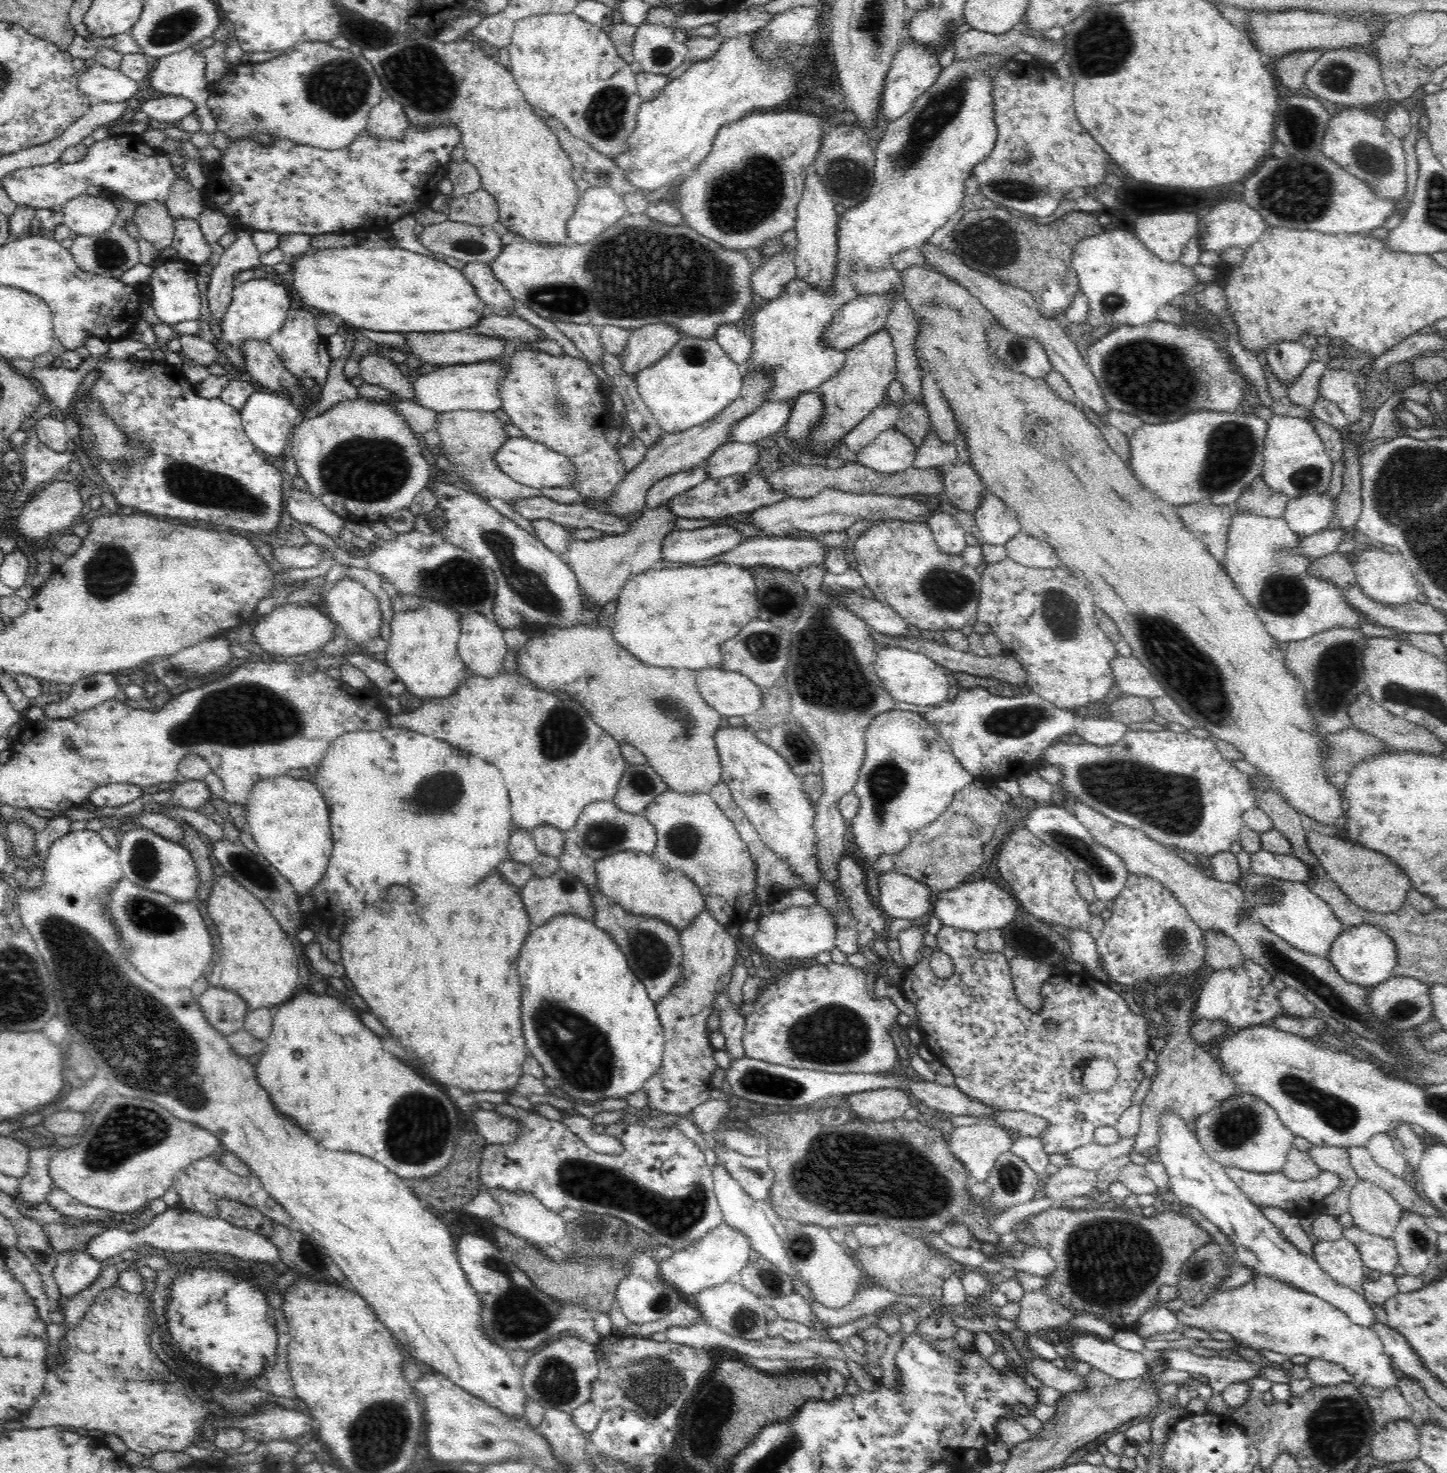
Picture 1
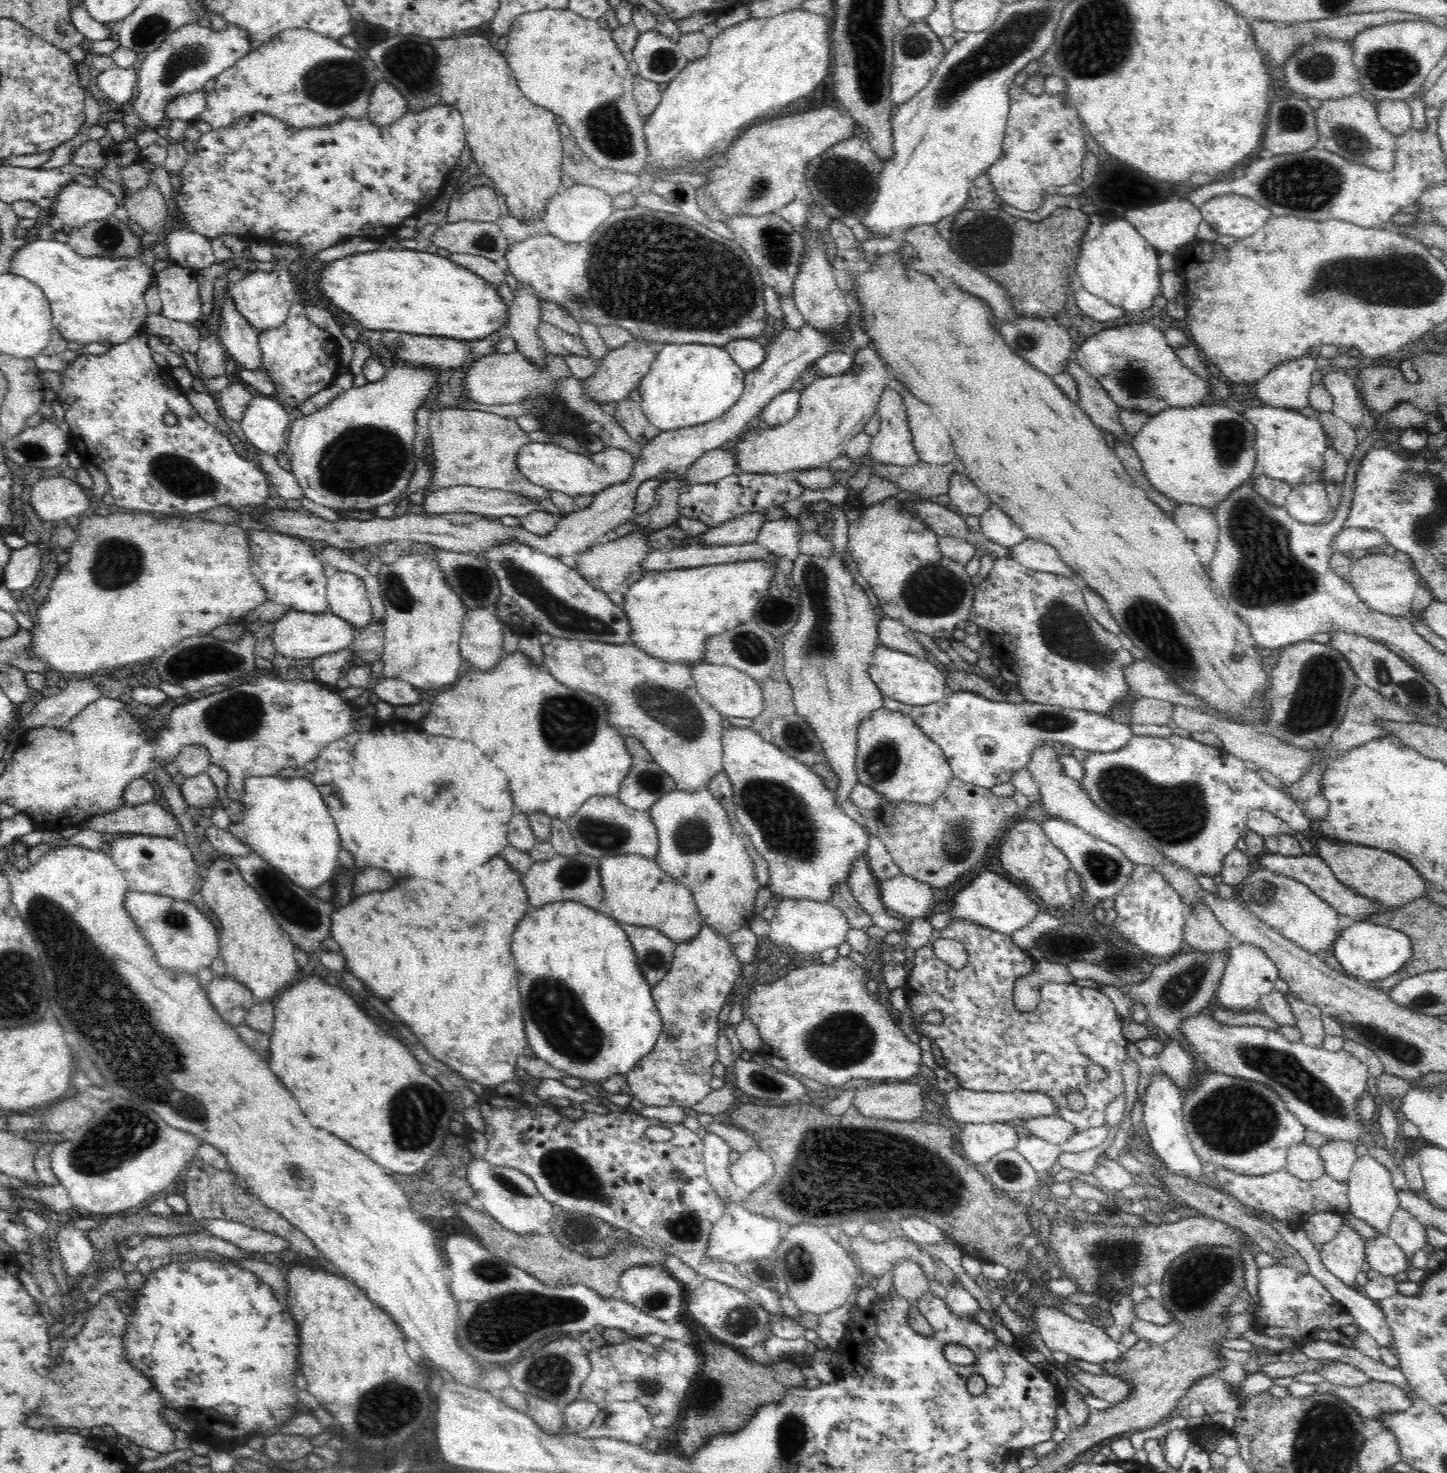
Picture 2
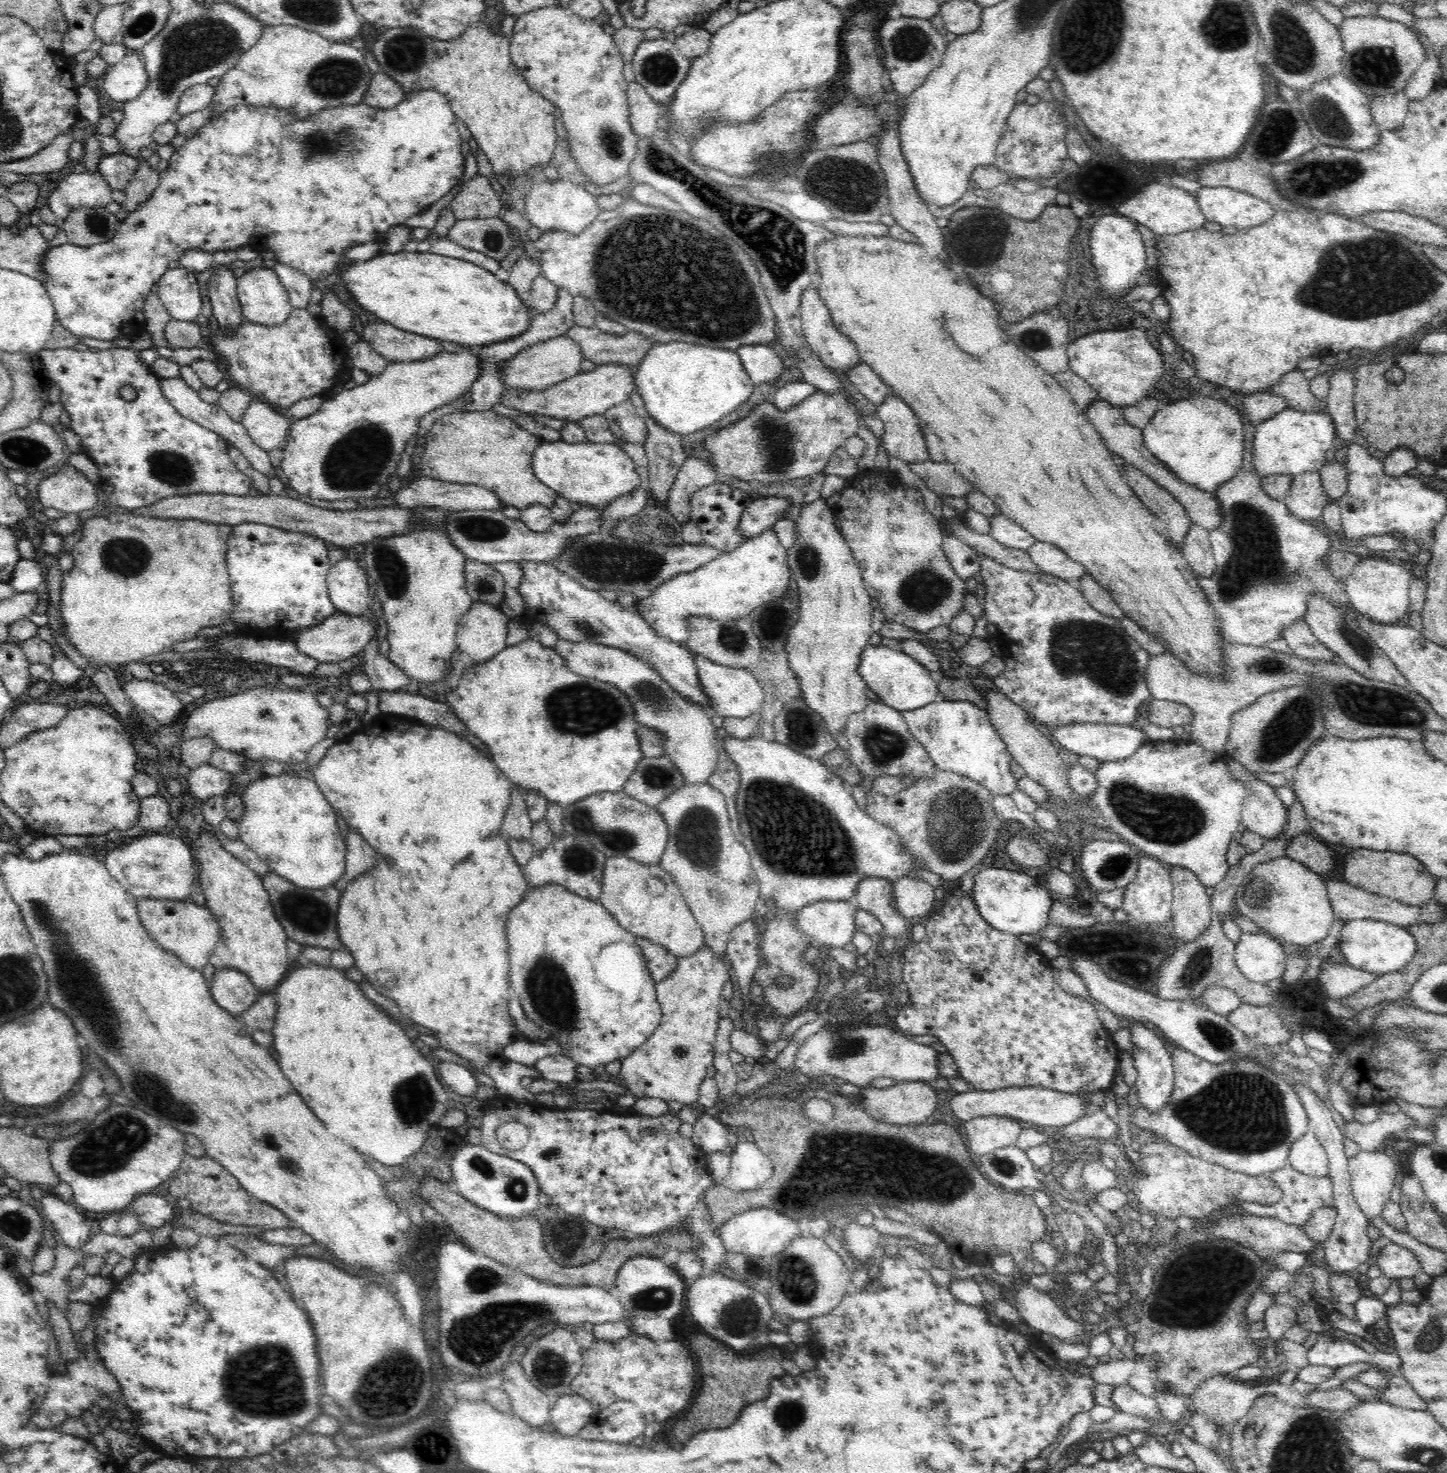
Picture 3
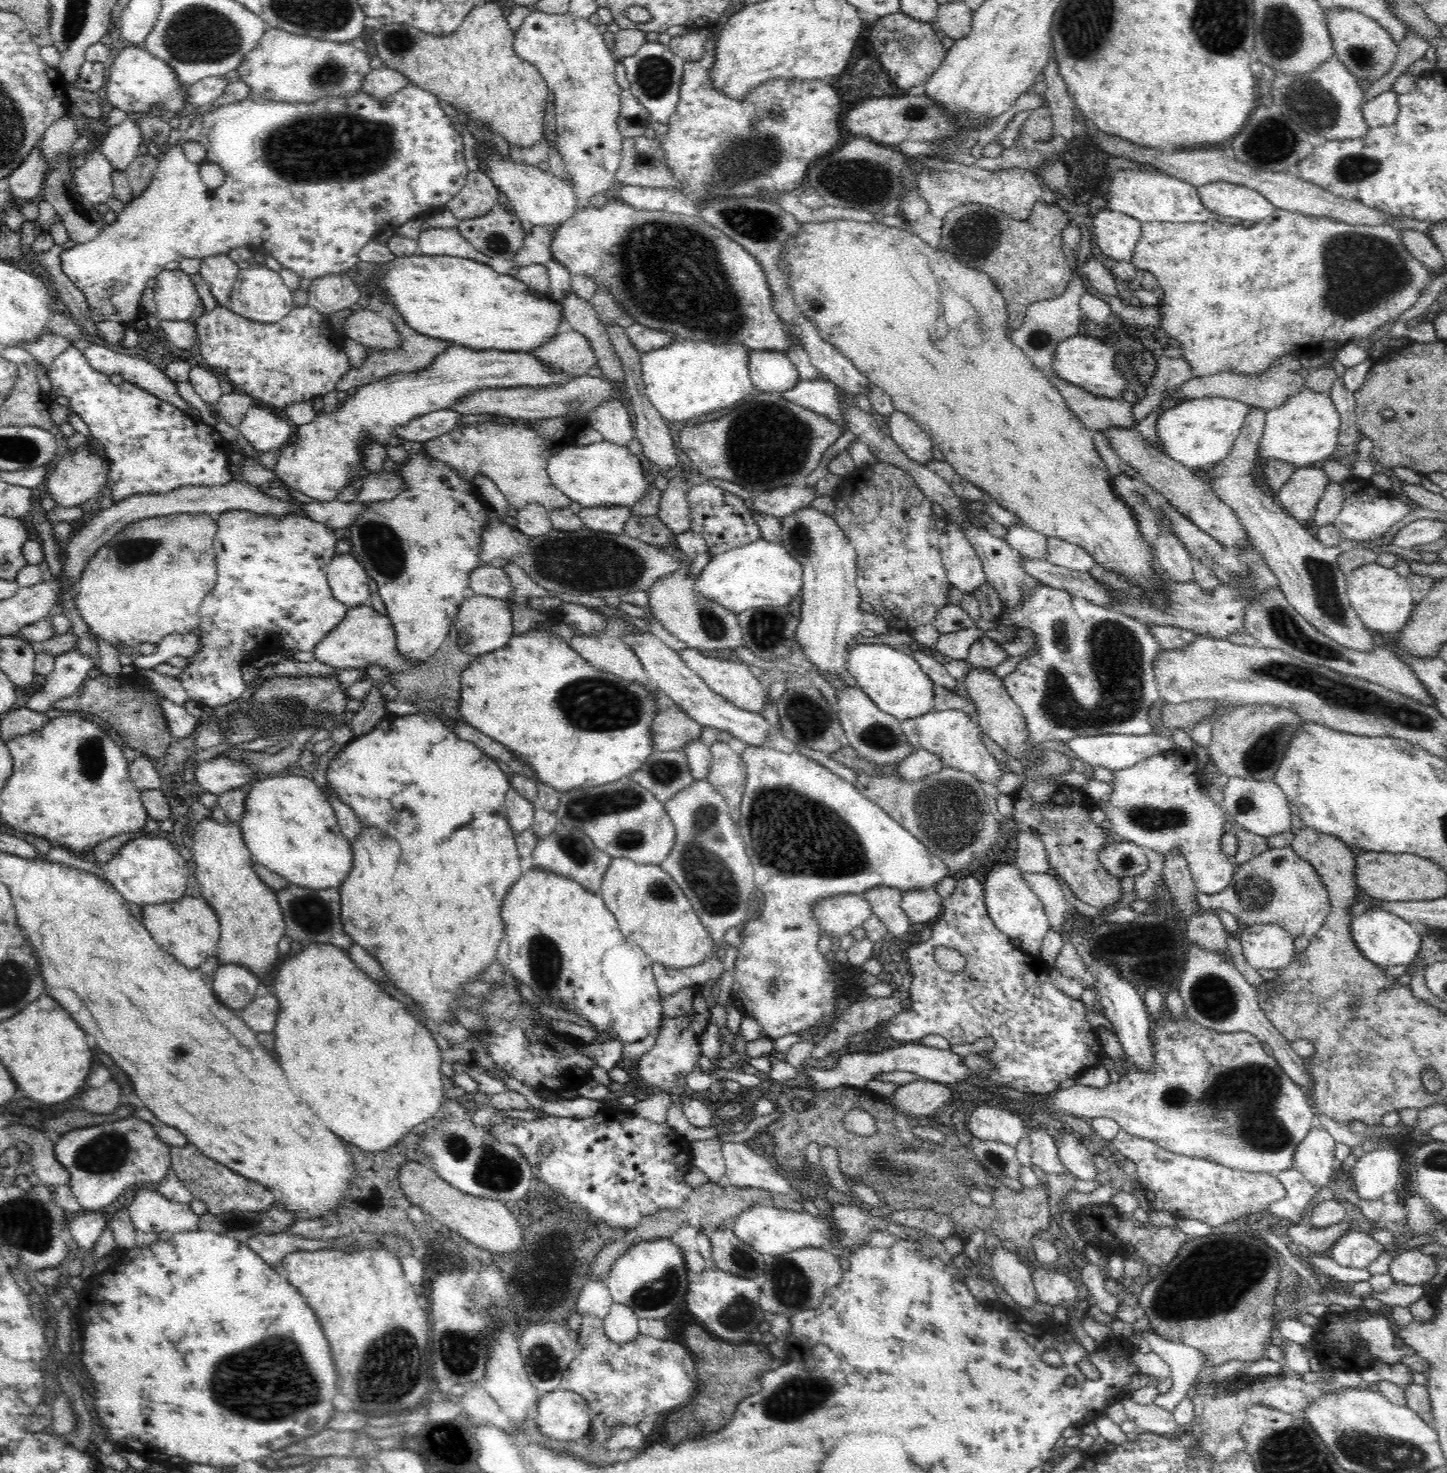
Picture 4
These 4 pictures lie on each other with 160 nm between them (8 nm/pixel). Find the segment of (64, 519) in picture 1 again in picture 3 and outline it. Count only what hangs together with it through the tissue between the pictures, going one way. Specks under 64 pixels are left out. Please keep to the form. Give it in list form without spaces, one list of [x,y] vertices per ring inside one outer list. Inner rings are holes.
[[[68,462],[57,473],[40,481],[38,498],[46,508],[62,512],[79,513],[90,510],[97,503],[97,488],[90,480]]]

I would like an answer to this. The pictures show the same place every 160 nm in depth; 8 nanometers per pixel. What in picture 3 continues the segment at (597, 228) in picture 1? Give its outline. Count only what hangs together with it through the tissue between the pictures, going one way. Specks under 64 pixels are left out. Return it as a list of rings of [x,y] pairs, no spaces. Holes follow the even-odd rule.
[[[541,175],[534,176],[533,187],[525,198],[525,211],[528,220],[535,227],[543,231],[563,230],[568,234],[580,234],[584,228],[596,221],[601,214],[598,199],[583,185],[564,180],[549,181]]]

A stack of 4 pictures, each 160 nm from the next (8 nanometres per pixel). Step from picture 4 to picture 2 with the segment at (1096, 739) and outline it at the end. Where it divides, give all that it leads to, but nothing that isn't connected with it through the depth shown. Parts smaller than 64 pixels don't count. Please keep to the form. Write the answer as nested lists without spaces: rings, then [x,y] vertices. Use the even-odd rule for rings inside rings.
[[[953,691],[948,693],[948,696],[940,702],[924,706],[911,706],[886,697],[884,707],[888,710],[910,715],[912,720],[916,721],[920,730],[924,731],[924,734],[928,735],[944,751],[944,756],[948,759],[954,776],[987,789],[1010,782],[1012,773],[1026,768],[1028,762],[1032,760],[1032,754],[1042,744],[1055,744],[1062,750],[1082,748],[1082,750],[1087,750],[1090,753],[1107,753],[1122,749],[1133,735],[1130,725],[1113,721],[1108,716],[1101,714],[1060,706],[1049,706],[1048,704],[1037,704],[1036,702],[1025,701],[1022,704],[1012,704],[1012,702],[1005,701],[993,702],[972,691]]]

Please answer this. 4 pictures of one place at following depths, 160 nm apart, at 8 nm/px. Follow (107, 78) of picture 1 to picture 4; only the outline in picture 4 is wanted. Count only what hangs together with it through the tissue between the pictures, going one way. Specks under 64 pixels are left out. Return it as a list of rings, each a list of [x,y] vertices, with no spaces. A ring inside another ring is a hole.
[[[125,44],[120,48],[118,56],[112,61],[108,84],[107,98],[114,107],[127,113],[139,113],[160,105],[164,109],[165,118],[181,115],[188,110],[187,88],[182,87],[178,75],[174,74],[167,62],[152,56],[140,45]]]

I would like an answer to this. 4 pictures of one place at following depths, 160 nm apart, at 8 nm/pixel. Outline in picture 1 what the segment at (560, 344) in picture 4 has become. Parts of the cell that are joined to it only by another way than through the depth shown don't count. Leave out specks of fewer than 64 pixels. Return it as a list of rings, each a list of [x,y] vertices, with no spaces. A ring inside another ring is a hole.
[[[500,359],[480,363],[444,365],[439,369],[415,378],[411,383],[413,398],[420,406],[444,413],[454,410],[476,410],[493,412],[501,408],[499,382],[505,375],[507,366],[499,365]]]

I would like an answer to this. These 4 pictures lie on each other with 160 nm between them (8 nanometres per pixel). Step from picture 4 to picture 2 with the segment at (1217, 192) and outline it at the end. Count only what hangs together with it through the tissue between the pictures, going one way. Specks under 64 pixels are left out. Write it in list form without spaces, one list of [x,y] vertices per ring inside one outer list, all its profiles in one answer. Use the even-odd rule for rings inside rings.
[[[1224,194],[1208,200],[1201,214],[1219,236],[1242,239],[1256,234],[1272,217],[1268,209],[1240,194]]]

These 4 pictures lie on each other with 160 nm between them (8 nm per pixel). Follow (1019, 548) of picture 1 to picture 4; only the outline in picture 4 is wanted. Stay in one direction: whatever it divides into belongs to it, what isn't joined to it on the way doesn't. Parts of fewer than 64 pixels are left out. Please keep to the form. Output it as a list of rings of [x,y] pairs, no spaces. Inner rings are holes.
[[[1052,536],[1048,538],[1047,546],[1047,562],[1055,566],[1076,570],[1078,572],[1089,572],[1096,565],[1094,557],[1088,555],[1088,551],[1084,551],[1082,546],[1070,544],[1070,542]]]

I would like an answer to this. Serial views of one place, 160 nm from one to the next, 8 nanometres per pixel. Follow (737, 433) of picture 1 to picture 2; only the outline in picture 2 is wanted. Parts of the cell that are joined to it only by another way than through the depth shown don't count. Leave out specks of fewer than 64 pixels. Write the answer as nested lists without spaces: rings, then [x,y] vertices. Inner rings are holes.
[[[791,388],[772,398],[760,414],[761,426],[781,426],[795,418],[800,406],[800,399],[801,391]]]

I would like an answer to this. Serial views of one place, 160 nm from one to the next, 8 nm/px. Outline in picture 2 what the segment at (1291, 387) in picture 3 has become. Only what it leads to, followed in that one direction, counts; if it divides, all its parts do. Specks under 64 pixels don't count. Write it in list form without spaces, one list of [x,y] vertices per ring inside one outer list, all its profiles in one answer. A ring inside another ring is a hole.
[[[1317,412],[1317,417],[1327,437],[1332,441],[1333,448],[1350,461],[1355,456],[1354,452],[1357,448],[1355,428],[1333,413]]]

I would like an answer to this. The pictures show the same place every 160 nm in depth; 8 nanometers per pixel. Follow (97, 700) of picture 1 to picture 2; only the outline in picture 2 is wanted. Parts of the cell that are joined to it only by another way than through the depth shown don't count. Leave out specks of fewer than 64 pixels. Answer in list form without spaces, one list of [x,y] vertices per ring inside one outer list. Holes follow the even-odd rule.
[[[89,677],[69,679],[66,688],[61,689],[58,694],[37,698],[36,706],[29,715],[23,717],[21,723],[18,723],[16,731],[22,736],[26,731],[39,726],[64,728],[87,705],[96,702],[102,696],[103,690]]]

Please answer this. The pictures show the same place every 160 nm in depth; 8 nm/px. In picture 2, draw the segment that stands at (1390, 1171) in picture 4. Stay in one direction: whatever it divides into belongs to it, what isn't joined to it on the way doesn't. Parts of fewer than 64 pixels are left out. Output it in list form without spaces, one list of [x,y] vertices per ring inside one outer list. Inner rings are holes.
[[[1369,1153],[1360,1156],[1354,1162],[1354,1168],[1348,1182],[1349,1213],[1358,1220],[1364,1220],[1375,1228],[1380,1235],[1388,1236],[1392,1214],[1399,1208],[1399,1198],[1396,1188],[1393,1186],[1393,1179],[1390,1170],[1377,1160],[1374,1160]]]

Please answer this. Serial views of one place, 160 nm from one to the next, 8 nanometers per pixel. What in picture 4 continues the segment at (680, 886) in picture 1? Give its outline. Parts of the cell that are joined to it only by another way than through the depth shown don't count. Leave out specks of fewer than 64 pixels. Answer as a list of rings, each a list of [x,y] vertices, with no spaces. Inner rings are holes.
[[[613,858],[605,872],[600,894],[608,910],[614,914],[626,941],[637,945],[652,962],[682,970],[703,964],[714,955],[714,941],[708,930],[700,923],[700,918],[683,890],[661,865],[643,865],[629,858]]]

